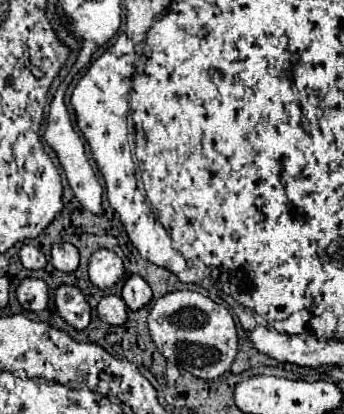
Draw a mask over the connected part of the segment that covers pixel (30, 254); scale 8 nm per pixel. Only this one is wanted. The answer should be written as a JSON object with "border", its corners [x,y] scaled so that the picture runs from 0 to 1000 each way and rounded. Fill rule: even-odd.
{"border":[[[70,594],[58,604],[58,628],[64,628],[70,647],[81,647],[81,652],[116,652],[116,647],[128,647],[140,638],[134,618],[99,594]]]}

